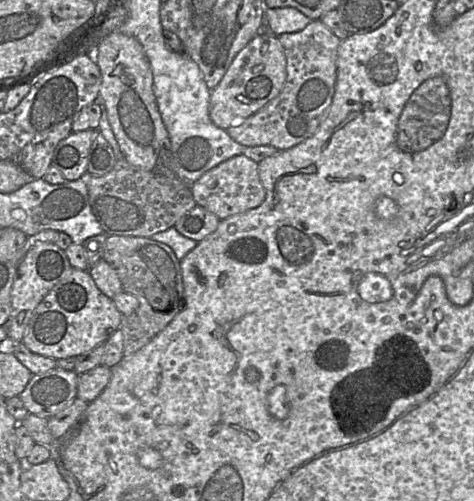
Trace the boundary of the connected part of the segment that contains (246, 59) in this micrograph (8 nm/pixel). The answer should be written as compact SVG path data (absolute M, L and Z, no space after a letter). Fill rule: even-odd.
M260 32L235 56L218 86L211 91L209 114L221 129L242 123L277 97L287 79L286 57L278 36Z

